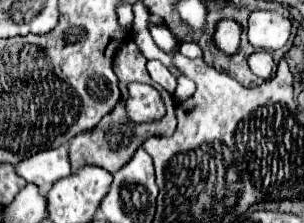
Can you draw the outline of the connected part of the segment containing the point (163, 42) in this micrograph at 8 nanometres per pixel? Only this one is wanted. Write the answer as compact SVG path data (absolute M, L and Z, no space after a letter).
M148 23L148 31L150 31L154 43L156 43L162 51L166 51L166 53L176 53L176 51L178 51L178 43L174 41L172 33L170 33L166 27L160 27L160 25L156 25L156 23Z

